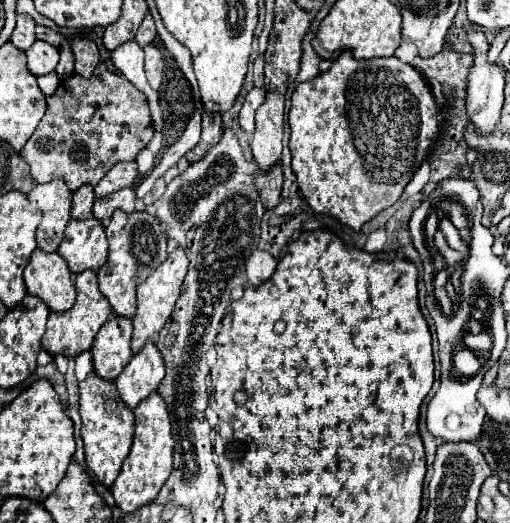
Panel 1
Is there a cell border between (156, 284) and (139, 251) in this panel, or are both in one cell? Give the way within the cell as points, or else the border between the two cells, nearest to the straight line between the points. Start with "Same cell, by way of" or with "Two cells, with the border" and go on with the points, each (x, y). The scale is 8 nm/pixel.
Two cells, with the border (132, 319), (136, 315), (137, 310), (138, 286), (142, 285), (146, 278), (149, 278), (150, 274), (166, 261), (169, 253)

